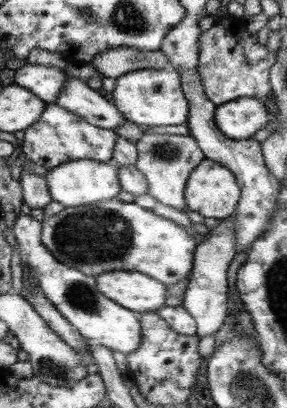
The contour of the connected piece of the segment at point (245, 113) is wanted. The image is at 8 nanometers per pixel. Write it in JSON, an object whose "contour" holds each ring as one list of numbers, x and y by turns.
{"contour":[[242,97,215,108,217,127,231,139,250,139,269,123,265,104,254,97]]}

